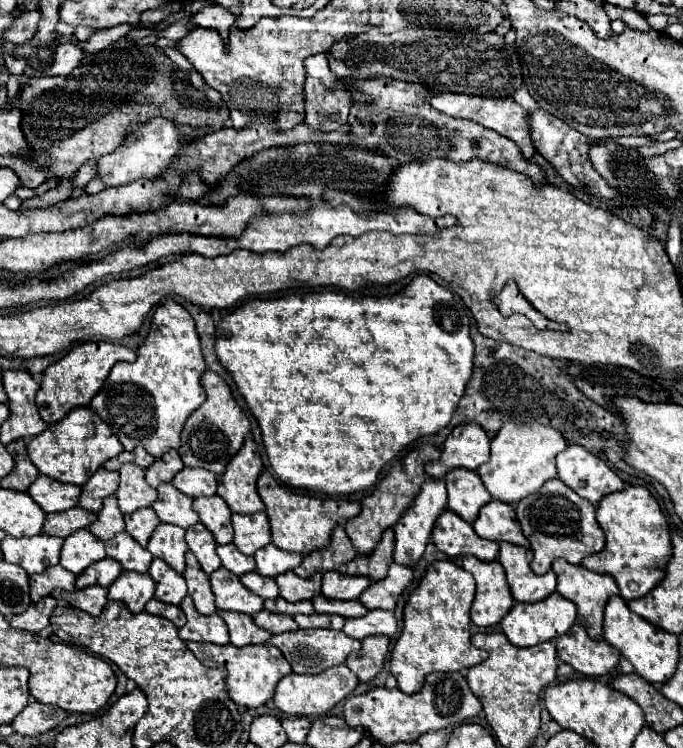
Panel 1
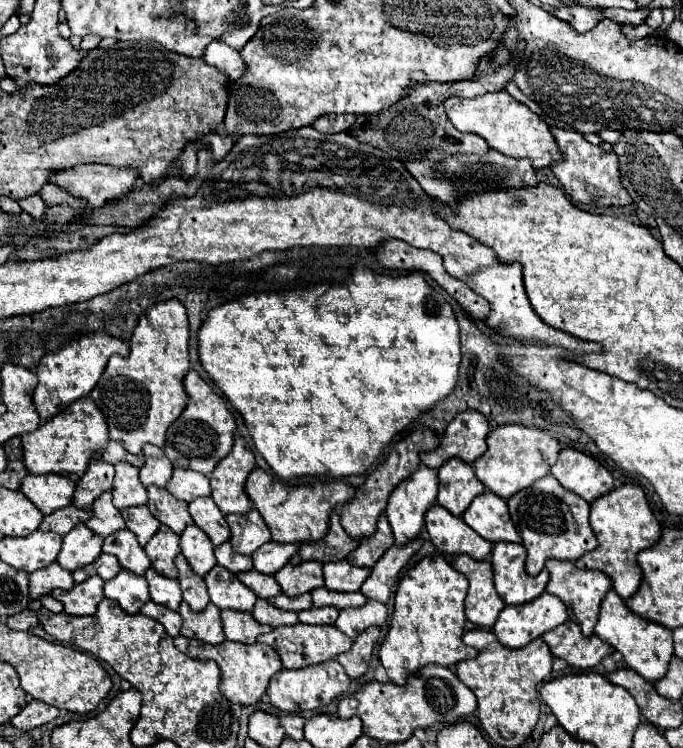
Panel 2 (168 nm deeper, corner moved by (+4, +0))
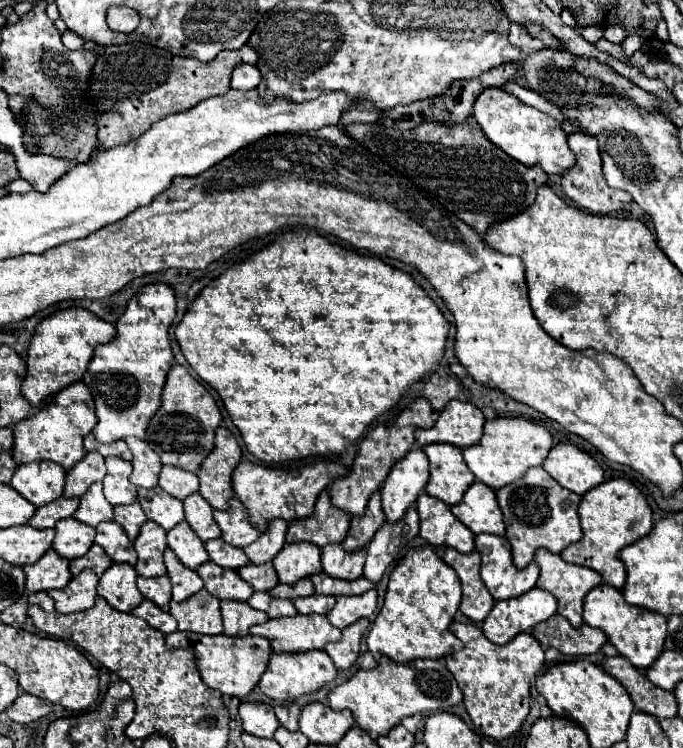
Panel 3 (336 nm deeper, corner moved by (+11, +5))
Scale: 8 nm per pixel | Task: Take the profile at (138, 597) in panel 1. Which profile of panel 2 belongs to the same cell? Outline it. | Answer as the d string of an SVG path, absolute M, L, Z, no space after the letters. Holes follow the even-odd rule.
M119 571L111 581L107 581L103 593L107 599L117 601L127 613L139 613L139 609L149 601L145 577L129 571Z

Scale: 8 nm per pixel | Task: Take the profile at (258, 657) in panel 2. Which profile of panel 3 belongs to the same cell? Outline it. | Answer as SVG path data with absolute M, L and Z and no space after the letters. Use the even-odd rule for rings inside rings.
M172 632L166 636L168 648L178 648L178 646L192 646L196 654L196 664L200 670L202 680L214 688L220 690L222 694L228 696L248 696L252 688L258 684L260 676L266 670L266 664L272 656L272 648L268 638L262 636L242 636L242 638L230 638L226 634L220 636L204 636L204 634L194 634L194 632Z

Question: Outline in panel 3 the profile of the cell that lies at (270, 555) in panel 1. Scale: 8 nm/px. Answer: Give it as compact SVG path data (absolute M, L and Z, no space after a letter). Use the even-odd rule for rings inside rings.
M274 520L268 526L268 532L264 532L256 542L248 544L244 548L246 556L252 564L264 564L270 562L282 548L284 548L284 536L286 536L288 524L284 520Z

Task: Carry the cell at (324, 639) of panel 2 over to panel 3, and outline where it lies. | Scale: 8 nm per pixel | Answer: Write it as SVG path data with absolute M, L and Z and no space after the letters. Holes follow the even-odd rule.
M292 616L276 618L250 628L250 634L270 640L274 654L300 654L308 650L320 650L328 642L338 642L342 632L330 624L326 616Z

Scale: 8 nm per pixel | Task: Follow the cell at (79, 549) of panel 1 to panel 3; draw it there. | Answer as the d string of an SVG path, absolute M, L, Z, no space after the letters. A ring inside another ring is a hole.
M64 518L56 524L54 550L66 560L80 558L94 544L94 534L92 526L76 522L76 518Z

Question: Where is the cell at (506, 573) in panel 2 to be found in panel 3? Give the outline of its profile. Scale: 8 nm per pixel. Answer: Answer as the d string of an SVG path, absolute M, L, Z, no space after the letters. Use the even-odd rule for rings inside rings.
M478 534L476 550L482 556L482 580L494 600L516 598L536 586L538 564L530 562L526 570L518 570L512 562L510 542L504 536Z

